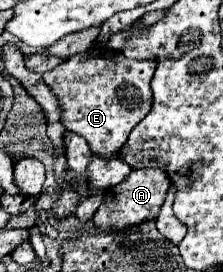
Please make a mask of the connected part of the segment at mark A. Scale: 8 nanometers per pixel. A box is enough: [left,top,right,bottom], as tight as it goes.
[92,169,170,231]

